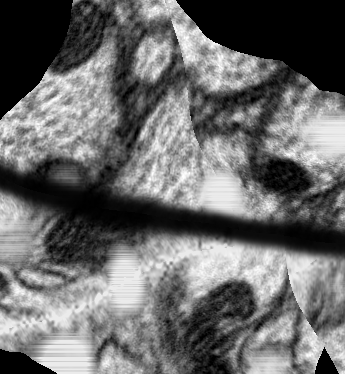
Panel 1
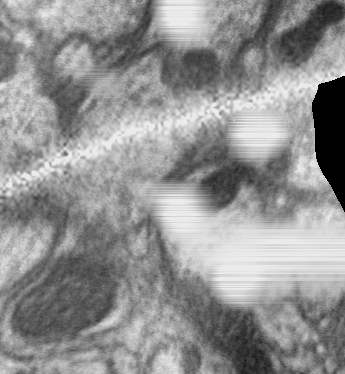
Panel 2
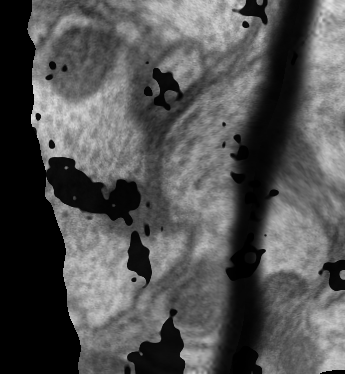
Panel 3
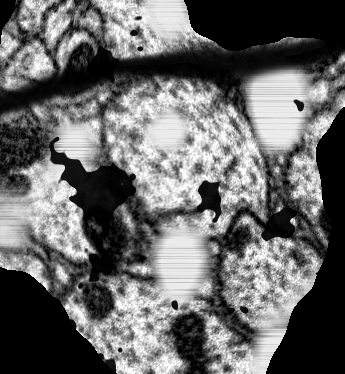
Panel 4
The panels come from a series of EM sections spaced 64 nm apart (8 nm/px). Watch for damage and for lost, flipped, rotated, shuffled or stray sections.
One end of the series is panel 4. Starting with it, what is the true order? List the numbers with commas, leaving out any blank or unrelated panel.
4, 2, 3, 1

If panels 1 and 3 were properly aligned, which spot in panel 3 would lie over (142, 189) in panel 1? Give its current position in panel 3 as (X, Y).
(188, 167)

